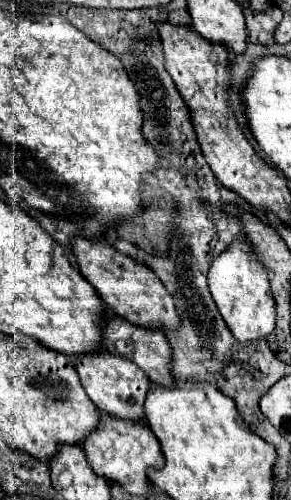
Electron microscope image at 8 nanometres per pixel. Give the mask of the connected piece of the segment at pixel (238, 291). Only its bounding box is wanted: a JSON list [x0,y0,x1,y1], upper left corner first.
[207,239,275,343]

